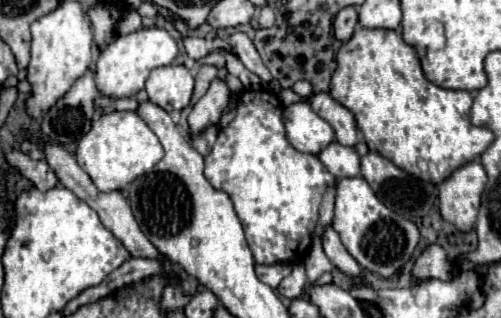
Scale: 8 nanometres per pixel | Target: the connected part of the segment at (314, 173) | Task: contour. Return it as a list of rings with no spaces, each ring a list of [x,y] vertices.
[[[262,90],[240,94],[236,118],[220,130],[216,144],[204,158],[204,176],[232,198],[258,264],[296,264],[306,258],[322,196],[328,186],[336,184],[336,178],[316,156],[290,146],[284,134],[282,102],[276,94]]]

